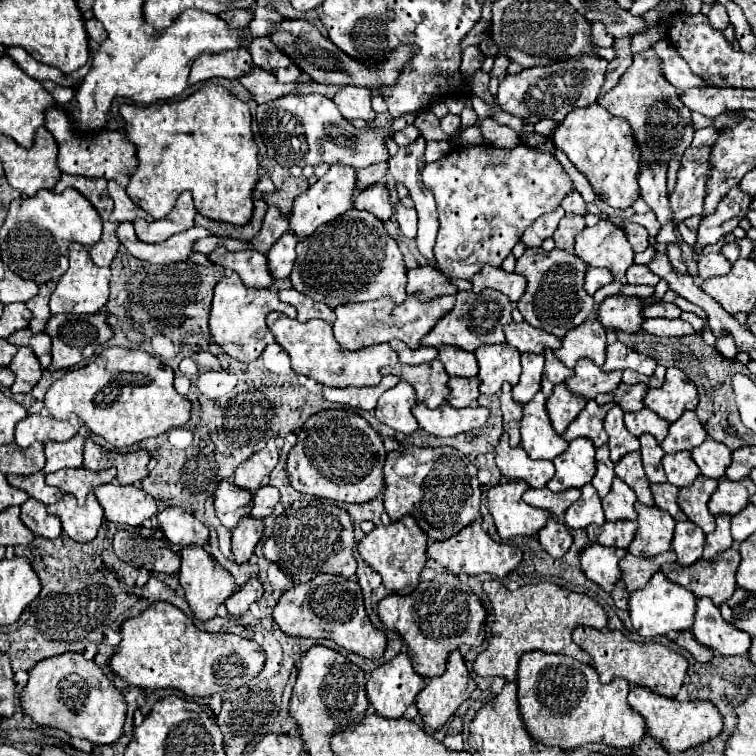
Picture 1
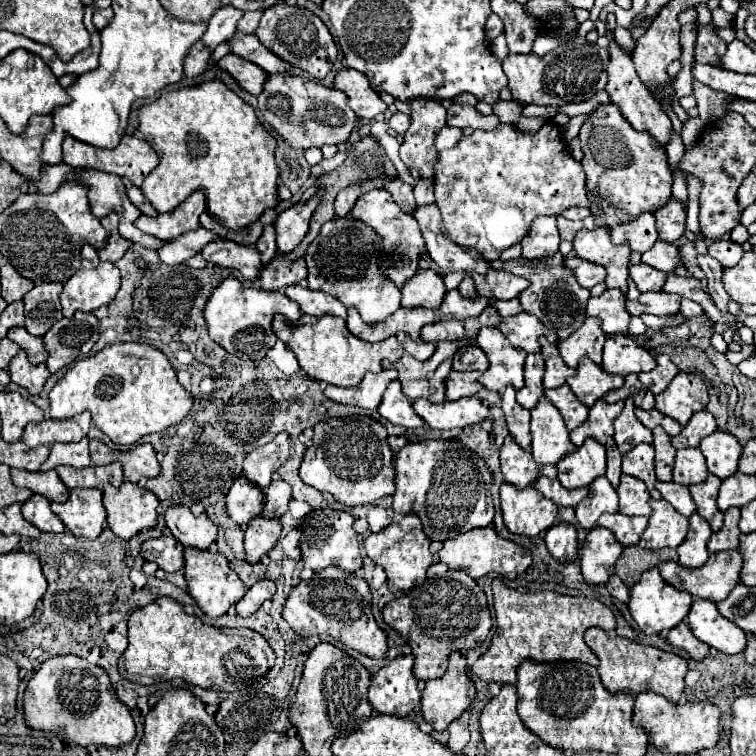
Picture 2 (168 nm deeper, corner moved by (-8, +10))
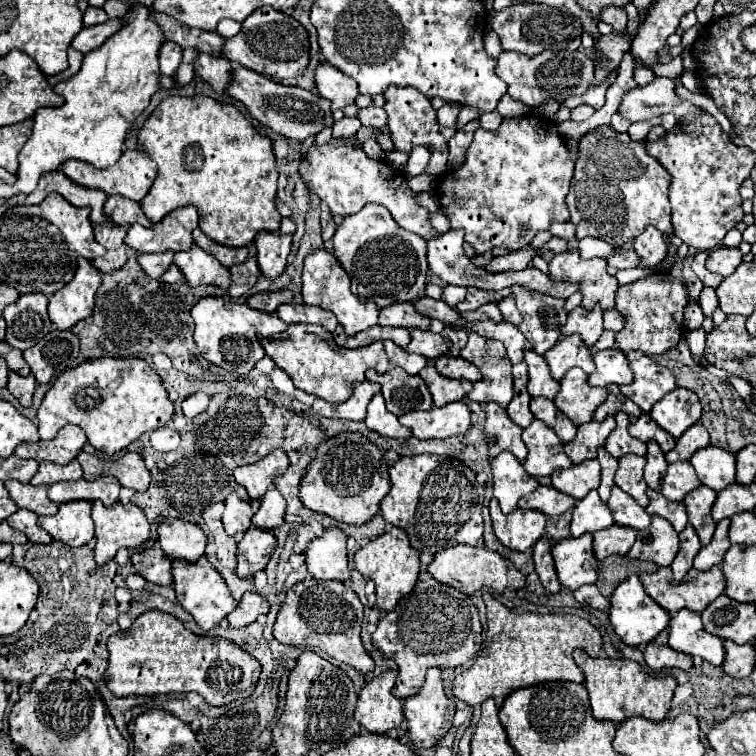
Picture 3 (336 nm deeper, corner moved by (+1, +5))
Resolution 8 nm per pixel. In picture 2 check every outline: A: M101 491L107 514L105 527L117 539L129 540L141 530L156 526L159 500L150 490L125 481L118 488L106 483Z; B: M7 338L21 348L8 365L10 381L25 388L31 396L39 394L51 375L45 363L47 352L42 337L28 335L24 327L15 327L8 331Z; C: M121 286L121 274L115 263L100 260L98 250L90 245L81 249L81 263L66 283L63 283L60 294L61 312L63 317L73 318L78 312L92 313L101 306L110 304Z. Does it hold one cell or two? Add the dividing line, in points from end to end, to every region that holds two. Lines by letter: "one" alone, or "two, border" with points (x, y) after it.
A: one
B: two, border (21, 351), (24, 352), (30, 363), (44, 362)
C: one

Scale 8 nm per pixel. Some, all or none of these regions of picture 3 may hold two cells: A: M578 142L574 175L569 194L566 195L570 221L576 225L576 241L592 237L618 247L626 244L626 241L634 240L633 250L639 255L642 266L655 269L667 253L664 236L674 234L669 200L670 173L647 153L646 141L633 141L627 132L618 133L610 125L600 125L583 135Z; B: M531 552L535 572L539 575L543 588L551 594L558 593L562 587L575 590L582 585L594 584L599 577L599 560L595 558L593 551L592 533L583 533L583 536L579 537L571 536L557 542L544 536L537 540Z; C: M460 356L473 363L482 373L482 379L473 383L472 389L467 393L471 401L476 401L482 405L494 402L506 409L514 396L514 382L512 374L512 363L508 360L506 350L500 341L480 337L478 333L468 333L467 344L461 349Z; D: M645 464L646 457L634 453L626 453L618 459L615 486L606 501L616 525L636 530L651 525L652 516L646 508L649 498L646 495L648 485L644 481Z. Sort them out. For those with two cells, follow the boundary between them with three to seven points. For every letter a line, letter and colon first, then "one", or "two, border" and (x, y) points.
A: two, border (664, 235), (653, 224), (649, 224), (635, 240)
B: two, border (556, 542), (550, 552), (554, 561), (556, 577), (563, 586)
C: one
D: two, border (615, 485), (622, 488), (645, 507)

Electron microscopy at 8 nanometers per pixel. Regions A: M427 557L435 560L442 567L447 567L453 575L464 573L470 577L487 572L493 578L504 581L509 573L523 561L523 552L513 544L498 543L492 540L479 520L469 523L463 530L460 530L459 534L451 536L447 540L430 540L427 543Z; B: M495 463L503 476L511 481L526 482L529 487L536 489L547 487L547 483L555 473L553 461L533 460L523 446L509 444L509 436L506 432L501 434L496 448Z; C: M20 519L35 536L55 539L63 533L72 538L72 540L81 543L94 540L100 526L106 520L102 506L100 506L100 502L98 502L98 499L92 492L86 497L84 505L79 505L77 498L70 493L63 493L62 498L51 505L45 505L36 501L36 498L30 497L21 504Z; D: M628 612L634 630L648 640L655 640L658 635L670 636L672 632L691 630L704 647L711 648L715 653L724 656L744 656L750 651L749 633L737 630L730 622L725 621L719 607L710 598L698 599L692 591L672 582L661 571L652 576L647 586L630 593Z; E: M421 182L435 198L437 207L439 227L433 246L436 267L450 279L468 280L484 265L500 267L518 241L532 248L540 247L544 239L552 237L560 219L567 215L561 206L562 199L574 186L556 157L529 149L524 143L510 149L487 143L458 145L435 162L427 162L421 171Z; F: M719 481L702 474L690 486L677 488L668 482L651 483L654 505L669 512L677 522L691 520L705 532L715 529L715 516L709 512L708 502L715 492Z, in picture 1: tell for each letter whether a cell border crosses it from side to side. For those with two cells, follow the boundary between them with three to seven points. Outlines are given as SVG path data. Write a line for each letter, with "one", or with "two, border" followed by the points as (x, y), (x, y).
A: one
B: one
C: two, border (47, 505), (46, 510), (59, 519), (63, 532)
D: two, border (699, 599), (696, 603), (691, 629)
E: two, border (560, 205), (540, 215), (521, 234), (520, 240)
F: two, border (679, 488), (677, 504), (687, 518)

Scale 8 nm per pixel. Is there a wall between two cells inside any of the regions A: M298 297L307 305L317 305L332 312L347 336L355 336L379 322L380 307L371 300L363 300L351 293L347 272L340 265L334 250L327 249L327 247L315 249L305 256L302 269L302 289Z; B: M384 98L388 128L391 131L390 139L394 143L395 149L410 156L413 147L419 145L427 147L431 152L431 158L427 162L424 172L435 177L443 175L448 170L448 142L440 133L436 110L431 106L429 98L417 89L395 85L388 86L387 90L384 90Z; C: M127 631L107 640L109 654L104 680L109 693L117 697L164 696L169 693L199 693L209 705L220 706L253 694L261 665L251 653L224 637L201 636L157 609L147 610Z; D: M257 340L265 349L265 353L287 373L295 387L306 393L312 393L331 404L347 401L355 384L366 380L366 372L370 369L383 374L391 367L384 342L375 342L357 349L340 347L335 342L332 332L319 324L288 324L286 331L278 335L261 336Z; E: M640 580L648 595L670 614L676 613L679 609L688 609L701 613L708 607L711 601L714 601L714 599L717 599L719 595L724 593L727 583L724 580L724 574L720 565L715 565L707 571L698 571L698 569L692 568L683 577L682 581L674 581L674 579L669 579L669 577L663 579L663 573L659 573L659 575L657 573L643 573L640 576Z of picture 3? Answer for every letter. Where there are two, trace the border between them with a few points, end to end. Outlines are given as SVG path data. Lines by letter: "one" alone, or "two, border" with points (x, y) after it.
A: one
B: one
C: one
D: one
E: one

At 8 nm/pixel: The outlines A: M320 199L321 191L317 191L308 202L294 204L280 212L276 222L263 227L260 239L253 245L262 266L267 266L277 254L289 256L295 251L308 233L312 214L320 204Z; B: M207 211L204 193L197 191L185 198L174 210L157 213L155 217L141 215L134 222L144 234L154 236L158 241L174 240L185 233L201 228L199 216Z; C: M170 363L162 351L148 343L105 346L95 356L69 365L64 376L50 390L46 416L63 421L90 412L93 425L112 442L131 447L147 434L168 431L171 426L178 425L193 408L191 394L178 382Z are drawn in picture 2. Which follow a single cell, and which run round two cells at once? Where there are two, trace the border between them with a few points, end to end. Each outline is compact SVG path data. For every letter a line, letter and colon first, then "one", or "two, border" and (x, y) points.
A: two, border (273, 224), (275, 246), (278, 253)
B: one
C: one

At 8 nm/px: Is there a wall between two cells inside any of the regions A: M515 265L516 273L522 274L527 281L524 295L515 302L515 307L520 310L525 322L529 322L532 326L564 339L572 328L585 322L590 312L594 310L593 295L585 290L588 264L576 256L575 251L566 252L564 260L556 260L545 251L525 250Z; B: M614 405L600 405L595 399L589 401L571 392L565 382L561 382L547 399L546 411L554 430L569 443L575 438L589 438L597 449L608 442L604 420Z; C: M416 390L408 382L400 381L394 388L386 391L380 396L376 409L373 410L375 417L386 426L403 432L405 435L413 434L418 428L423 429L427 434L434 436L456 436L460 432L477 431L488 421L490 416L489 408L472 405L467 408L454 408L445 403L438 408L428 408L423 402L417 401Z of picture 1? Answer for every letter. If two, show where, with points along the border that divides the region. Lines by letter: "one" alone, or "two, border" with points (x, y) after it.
A: one
B: two, border (588, 400), (575, 418), (561, 435)
C: two, border (417, 401), (411, 408), (411, 413), (419, 427)

